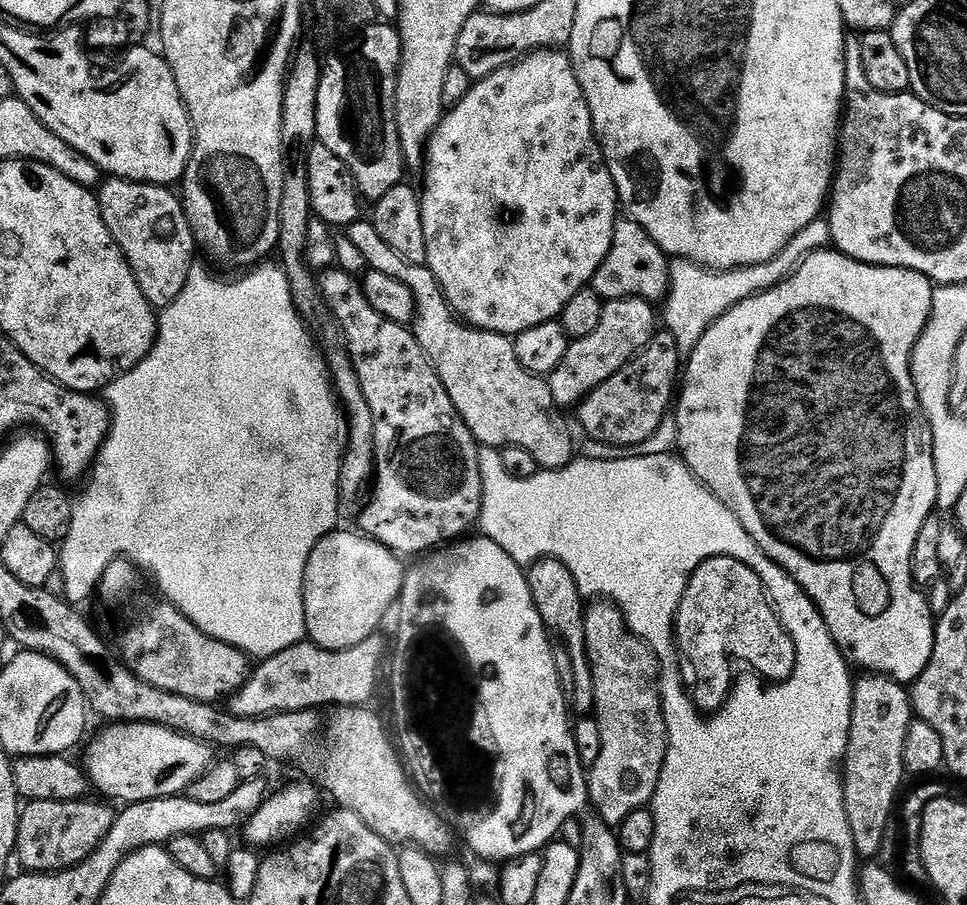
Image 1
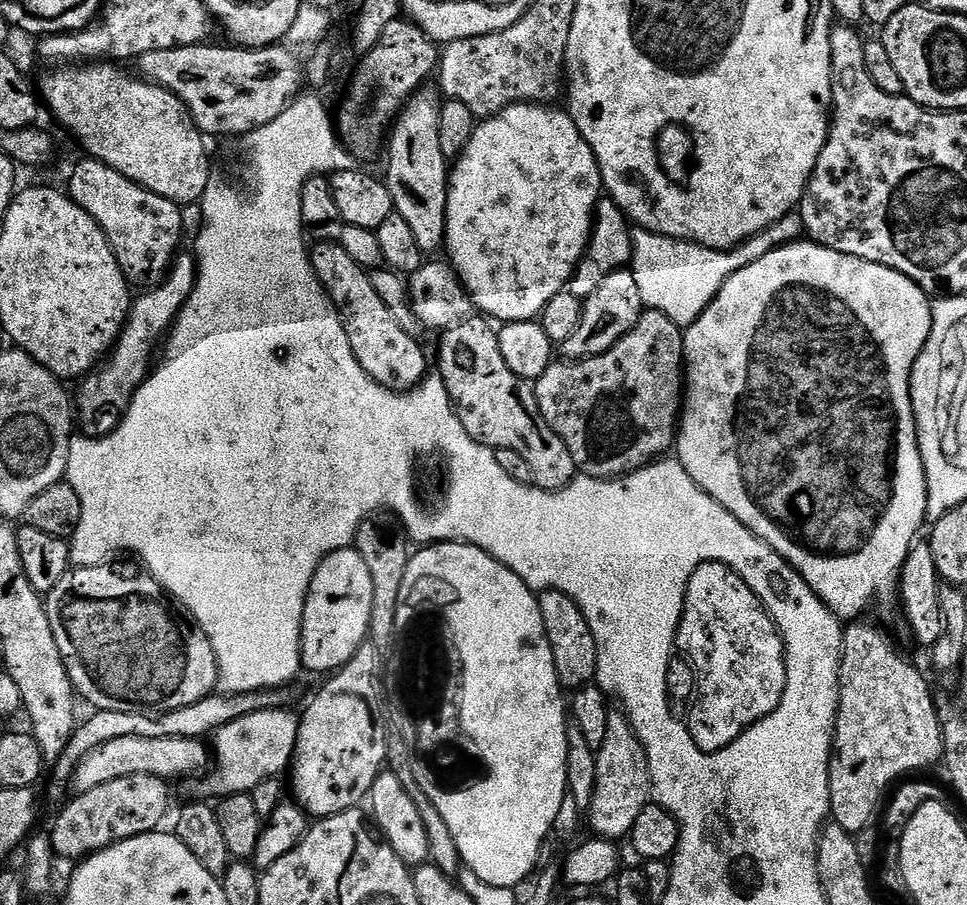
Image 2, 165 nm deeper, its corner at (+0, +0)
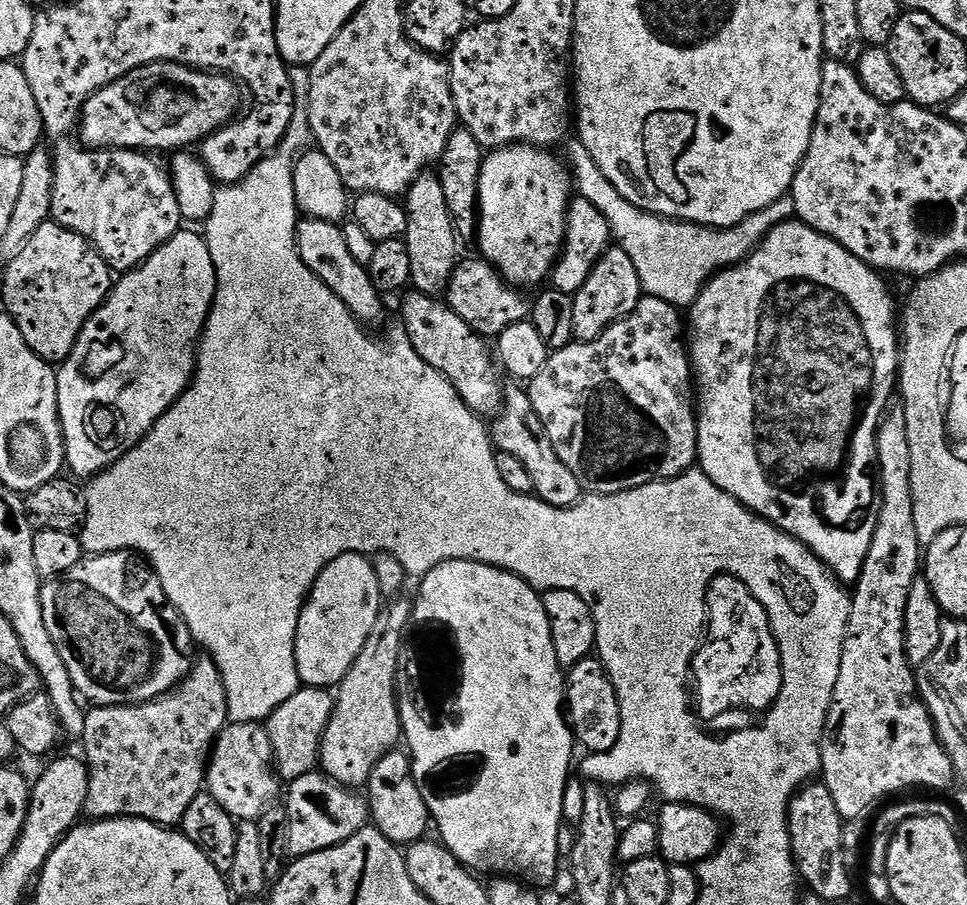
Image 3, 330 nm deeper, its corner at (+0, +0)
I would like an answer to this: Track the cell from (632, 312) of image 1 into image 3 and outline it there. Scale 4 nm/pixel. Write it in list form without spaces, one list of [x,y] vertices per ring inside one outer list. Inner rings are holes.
[[[623,246],[609,247],[604,257],[594,266],[590,278],[572,296],[574,302],[574,337],[577,341],[593,340],[609,328],[614,322],[618,322],[624,316],[628,316],[638,306],[642,295],[638,270],[634,270],[634,262],[630,262],[630,254],[626,254]]]

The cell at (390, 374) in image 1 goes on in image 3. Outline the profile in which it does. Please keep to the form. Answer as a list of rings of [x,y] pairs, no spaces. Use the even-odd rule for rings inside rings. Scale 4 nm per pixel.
[[[304,218],[296,225],[296,248],[302,262],[350,310],[361,325],[380,324],[384,320],[385,297],[374,286],[365,265],[359,264],[346,247],[344,229],[339,223]]]

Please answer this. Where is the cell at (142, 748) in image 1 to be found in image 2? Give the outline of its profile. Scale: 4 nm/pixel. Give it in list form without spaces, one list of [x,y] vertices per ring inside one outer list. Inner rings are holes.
[[[287,707],[267,708],[264,712],[255,712],[249,716],[238,718],[226,726],[222,726],[214,734],[216,748],[214,744],[214,756],[220,759],[220,773],[209,782],[208,788],[212,792],[217,792],[217,797],[235,796],[237,794],[251,793],[253,788],[271,776],[280,776],[289,771],[292,757],[296,755],[296,743],[300,733],[299,715],[288,712]]]

